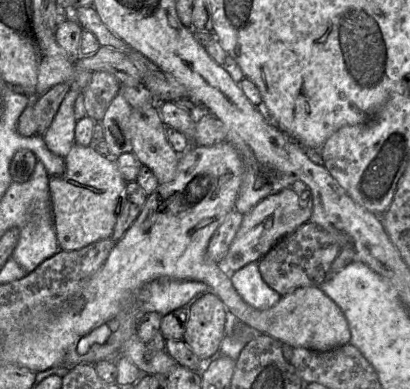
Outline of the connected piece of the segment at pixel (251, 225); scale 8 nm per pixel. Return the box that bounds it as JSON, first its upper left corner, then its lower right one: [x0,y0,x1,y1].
[218,183,312,277]

